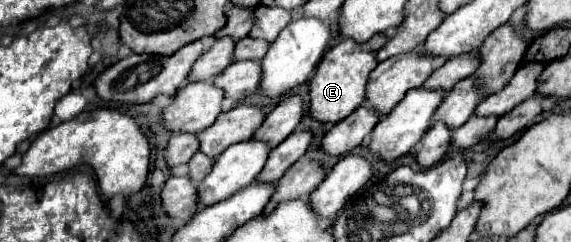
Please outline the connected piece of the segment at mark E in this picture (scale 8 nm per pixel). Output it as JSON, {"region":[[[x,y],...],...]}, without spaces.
{"region":[[[376,35],[362,45],[354,43],[350,39],[344,39],[340,45],[332,47],[328,53],[322,55],[314,77],[310,79],[308,113],[312,119],[316,119],[320,123],[338,123],[364,103],[368,75],[378,65],[376,53],[384,43],[386,43],[386,35]]]}

